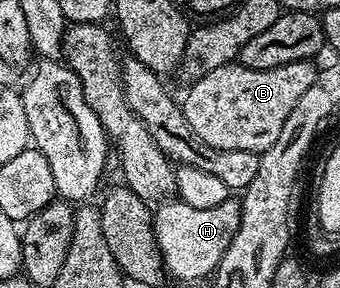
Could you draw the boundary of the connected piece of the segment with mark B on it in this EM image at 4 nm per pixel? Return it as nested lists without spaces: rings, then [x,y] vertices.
[[[295,61],[273,69],[251,69],[239,63],[218,67],[187,86],[188,94],[182,97],[186,123],[210,147],[261,154],[278,139],[294,103],[314,83],[318,72],[314,66],[312,61]]]

